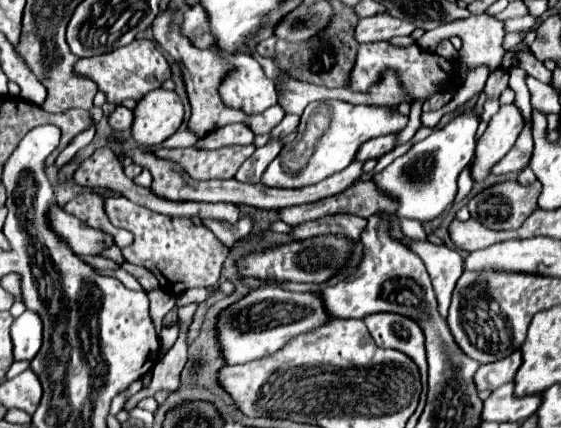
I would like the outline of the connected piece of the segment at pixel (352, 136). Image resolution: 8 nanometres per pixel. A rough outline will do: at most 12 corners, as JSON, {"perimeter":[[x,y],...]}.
{"perimeter":[[328,100],[334,116],[310,164],[282,172],[276,158],[264,186],[302,188],[356,158],[376,136],[400,132],[408,116],[386,106]]}

